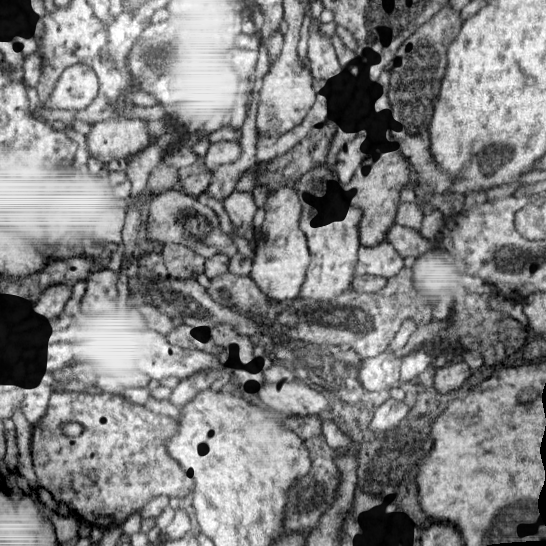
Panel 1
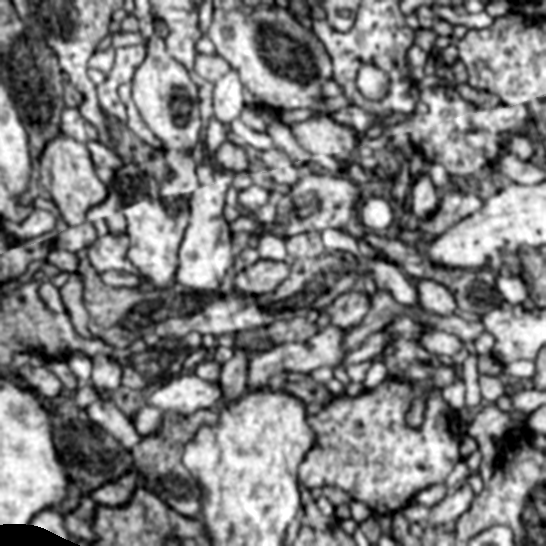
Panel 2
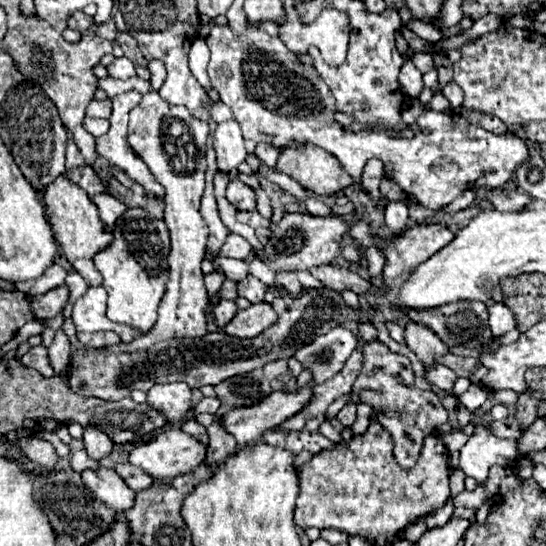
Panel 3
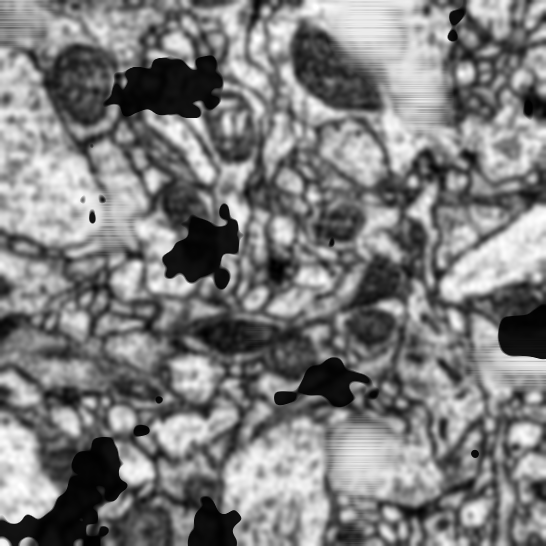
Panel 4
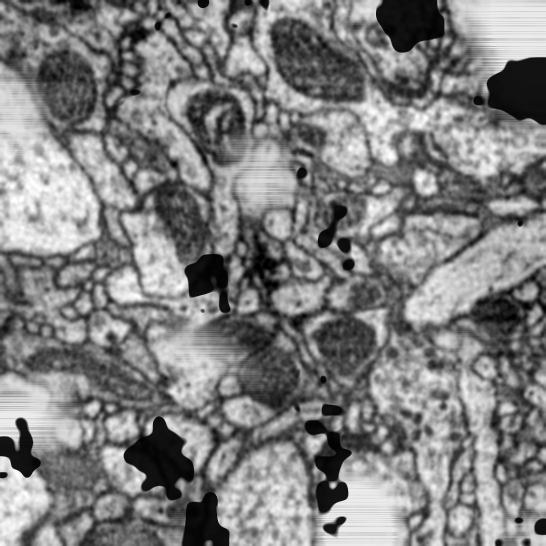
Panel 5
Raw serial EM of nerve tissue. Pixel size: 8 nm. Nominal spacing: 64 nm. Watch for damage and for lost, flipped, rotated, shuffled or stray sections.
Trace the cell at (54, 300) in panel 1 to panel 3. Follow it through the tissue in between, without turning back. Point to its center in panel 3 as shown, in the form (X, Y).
(426, 344)

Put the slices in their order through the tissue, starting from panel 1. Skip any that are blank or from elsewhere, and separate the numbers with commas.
1, 2, 3, 4, 5

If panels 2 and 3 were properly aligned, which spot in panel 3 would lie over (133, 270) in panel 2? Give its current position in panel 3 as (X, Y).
(114, 329)

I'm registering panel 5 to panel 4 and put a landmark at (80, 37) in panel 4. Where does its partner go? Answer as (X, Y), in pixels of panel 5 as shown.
(64, 43)

